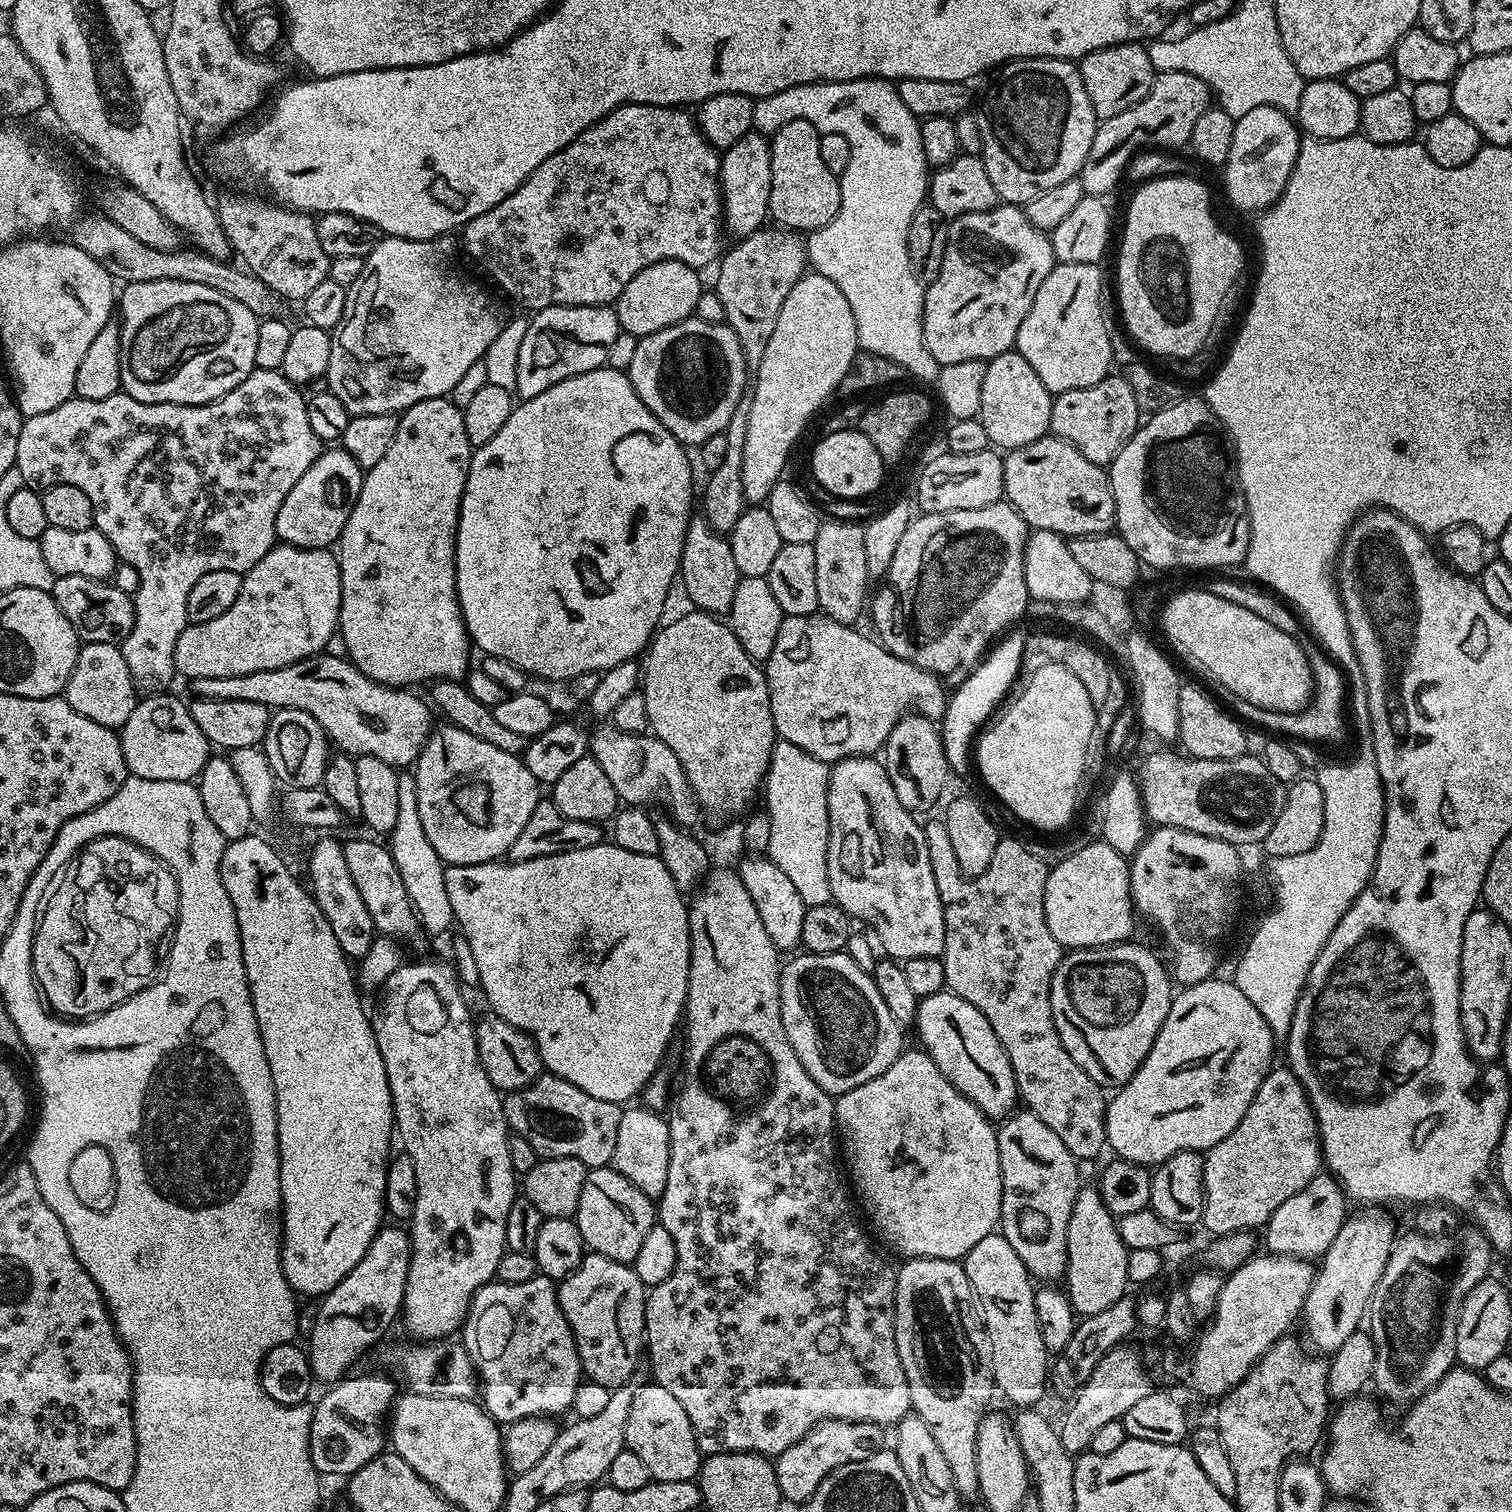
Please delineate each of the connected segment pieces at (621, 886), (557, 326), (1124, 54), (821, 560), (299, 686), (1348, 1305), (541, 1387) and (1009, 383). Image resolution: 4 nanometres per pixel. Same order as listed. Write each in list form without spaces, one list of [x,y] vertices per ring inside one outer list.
[[[601,842],[598,846],[586,846],[586,850],[570,850],[562,854],[504,863],[454,864],[444,869],[446,894],[450,897],[452,914],[458,928],[460,924],[459,935],[473,950],[480,974],[479,989],[484,990],[489,1004],[487,1007],[536,1041],[543,1067],[551,1075],[560,1076],[566,1082],[586,1090],[586,1094],[594,1094],[594,1098],[602,1098],[602,1102],[623,1105],[635,1101],[632,1099],[635,1096],[637,1099],[644,1087],[652,1081],[652,1077],[661,1071],[660,1063],[668,1052],[668,1043],[676,1027],[679,1024],[681,1027],[686,1012],[688,979],[692,966],[692,938],[685,893],[659,856],[634,854],[630,850],[622,850],[615,842]]]
[[[599,304],[598,306],[550,306],[541,308],[536,317],[528,320],[526,338],[518,349],[518,382],[514,389],[520,400],[534,398],[550,386],[558,386],[574,374],[586,374],[586,370],[603,368],[608,363],[610,346],[620,333],[620,323],[615,307]]]
[[[1140,42],[1094,50],[1079,60],[1078,67],[1082,86],[1086,86],[1086,94],[1090,94],[1090,106],[1094,106],[1097,121],[1114,118],[1114,114],[1122,114],[1122,110],[1130,110],[1142,102],[1158,75],[1148,57],[1147,47]]]
[[[825,519],[818,530],[818,538],[811,544],[814,550],[814,575],[818,586],[819,611],[829,620],[837,620],[839,624],[855,625],[856,619],[866,612],[866,597],[869,595],[870,581],[866,570],[866,538],[864,529],[858,523],[851,524],[848,520]]]
[[[327,652],[279,667],[278,670],[256,671],[230,678],[198,678],[191,681],[190,687],[197,699],[257,702],[270,710],[305,710],[319,722],[339,751],[353,758],[382,758],[382,762],[400,770],[415,765],[433,727],[433,709],[412,693],[415,691],[376,684],[359,672],[350,660]]]
[[[1360,1210],[1357,1216],[1349,1215],[1345,1219],[1338,1234],[1334,1237],[1328,1249],[1322,1255],[1318,1267],[1312,1277],[1312,1285],[1304,1299],[1304,1311],[1302,1313],[1302,1325],[1308,1340],[1317,1348],[1320,1354],[1331,1354],[1336,1351],[1350,1334],[1354,1334],[1360,1327],[1360,1319],[1365,1319],[1372,1303],[1372,1295],[1387,1270],[1388,1259],[1392,1253],[1392,1245],[1398,1235],[1397,1229],[1392,1229],[1392,1224],[1383,1216],[1380,1210]]]
[[[538,1274],[534,1278],[530,1278],[530,1282],[518,1282],[517,1284],[493,1282],[491,1284],[483,1284],[474,1294],[471,1309],[466,1314],[462,1325],[462,1343],[468,1352],[474,1353],[476,1371],[478,1373],[478,1392],[481,1397],[484,1395],[482,1397],[484,1408],[494,1417],[496,1423],[501,1426],[507,1426],[518,1422],[522,1418],[530,1418],[531,1416],[556,1418],[559,1417],[559,1412],[565,1411],[567,1413],[574,1402],[574,1390],[582,1383],[582,1369],[578,1358],[578,1350],[576,1349],[576,1335],[572,1332],[572,1324],[568,1320],[568,1315],[564,1313],[564,1307],[560,1304],[556,1290],[557,1285],[553,1281],[543,1274]]]
[[[1003,352],[987,361],[978,419],[985,427],[989,445],[1000,450],[1011,450],[1049,435],[1053,399],[1053,393],[1042,386],[1042,378],[1034,374],[1034,366],[1030,366],[1020,352]]]

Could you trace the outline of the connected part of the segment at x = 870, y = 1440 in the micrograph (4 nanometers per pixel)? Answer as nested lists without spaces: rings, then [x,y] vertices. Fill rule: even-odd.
[[[824,1420],[814,1425],[801,1440],[790,1446],[790,1450],[782,1450],[782,1454],[775,1457],[781,1497],[793,1506],[803,1504],[814,1494],[814,1490],[818,1490],[826,1474],[838,1470],[838,1466],[862,1462],[862,1458],[870,1458],[870,1454],[881,1451],[885,1447],[884,1432],[879,1424],[853,1420]]]

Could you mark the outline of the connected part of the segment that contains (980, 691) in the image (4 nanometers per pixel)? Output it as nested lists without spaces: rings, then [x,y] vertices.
[[[1020,630],[1005,633],[979,664],[963,679],[965,680],[949,695],[946,714],[940,721],[943,738],[943,752],[946,754],[951,773],[956,777],[972,768],[972,747],[979,733],[978,728],[997,711],[996,706],[1003,700],[1018,676],[1023,656],[1028,650],[1028,637]]]

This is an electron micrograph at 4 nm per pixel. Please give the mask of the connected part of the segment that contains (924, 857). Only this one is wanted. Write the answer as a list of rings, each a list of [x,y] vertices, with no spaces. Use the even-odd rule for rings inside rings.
[[[848,756],[831,765],[828,774],[828,877],[832,899],[839,904],[849,917],[857,921],[865,920],[876,931],[880,944],[887,955],[897,962],[913,960],[919,956],[939,957],[944,951],[944,907],[940,901],[940,891],[936,885],[936,875],[930,866],[930,850],[925,829],[920,828],[917,817],[898,802],[898,794],[894,794],[894,786],[890,786],[890,778],[886,774],[883,763],[872,756]]]

